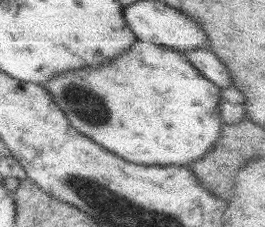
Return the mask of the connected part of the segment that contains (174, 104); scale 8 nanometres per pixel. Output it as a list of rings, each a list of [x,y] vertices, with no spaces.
[[[139,40],[111,64],[59,73],[49,79],[44,88],[51,92],[55,102],[65,110],[67,118],[79,132],[91,136],[111,152],[137,164],[189,166],[193,161],[205,157],[207,152],[213,151],[215,143],[223,135],[225,122],[221,118],[223,96],[220,87],[203,76],[201,70],[189,62],[184,52],[167,45]]]

